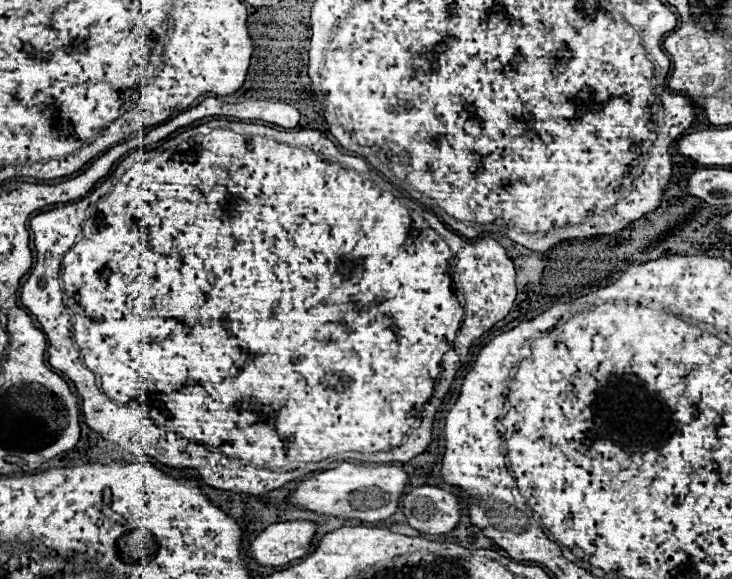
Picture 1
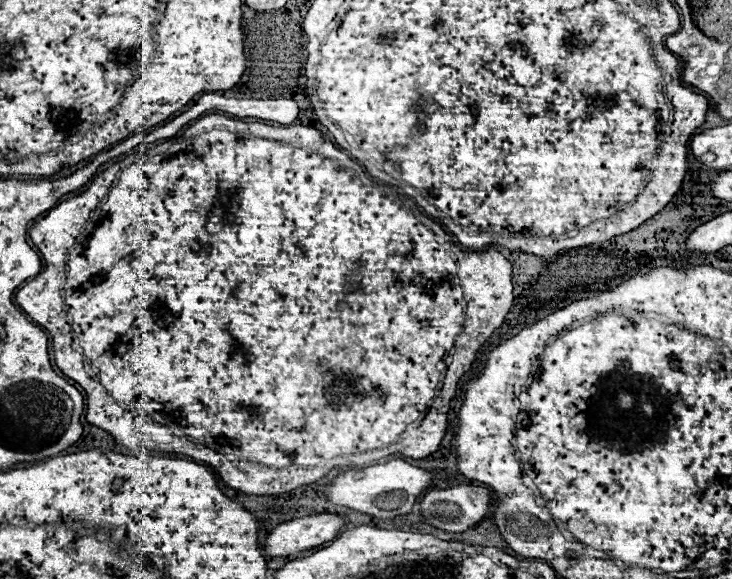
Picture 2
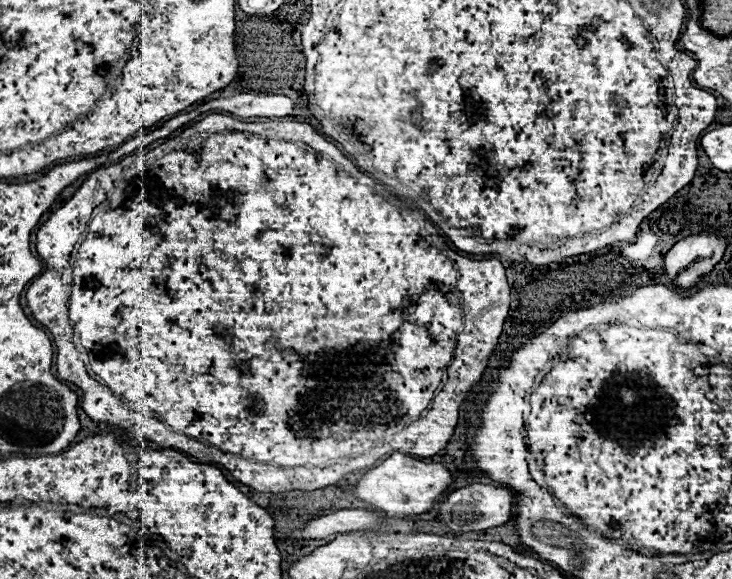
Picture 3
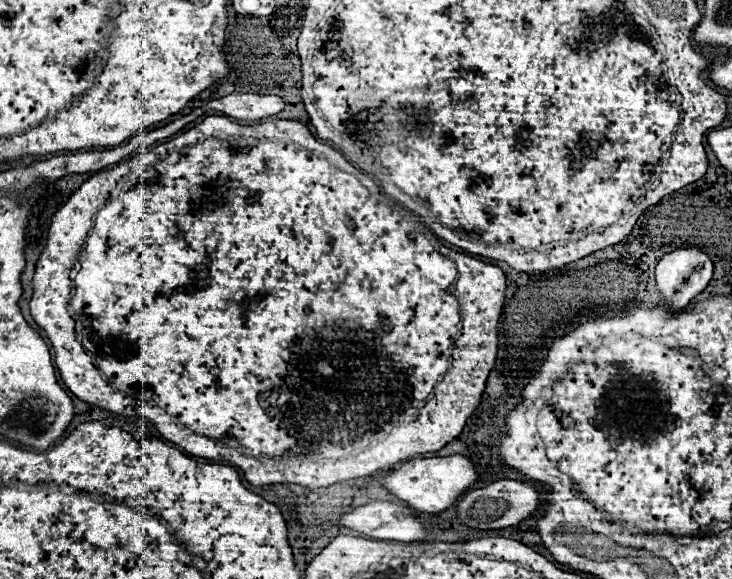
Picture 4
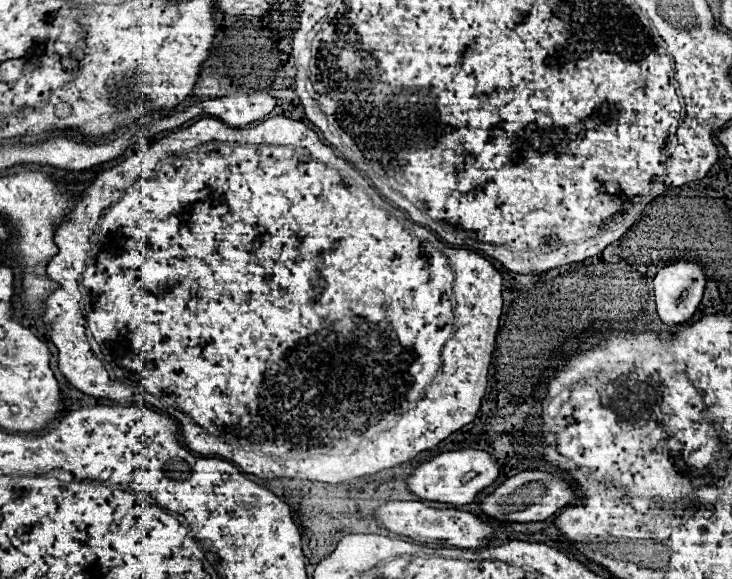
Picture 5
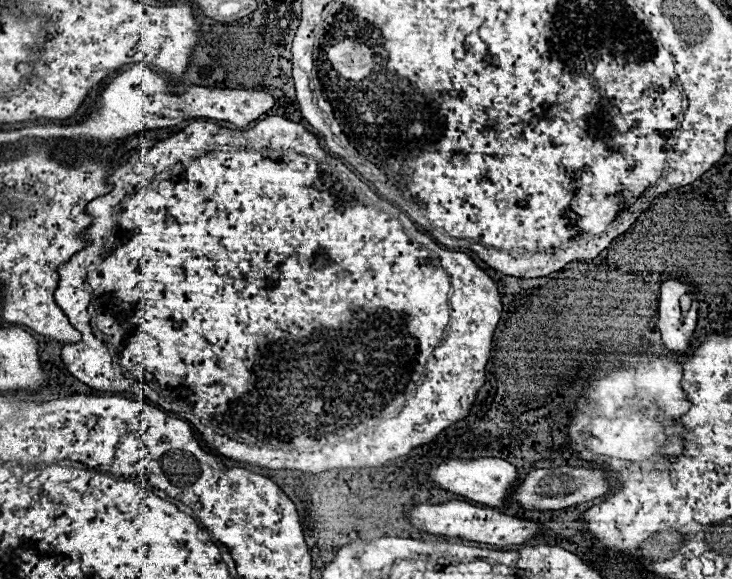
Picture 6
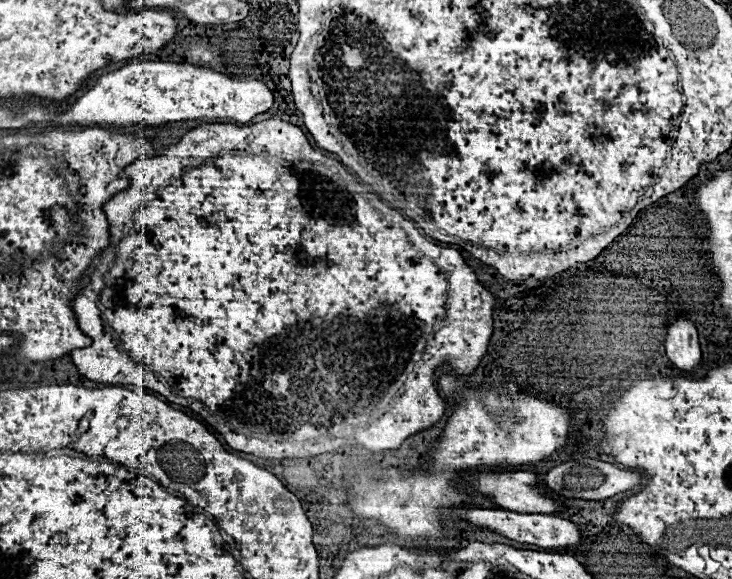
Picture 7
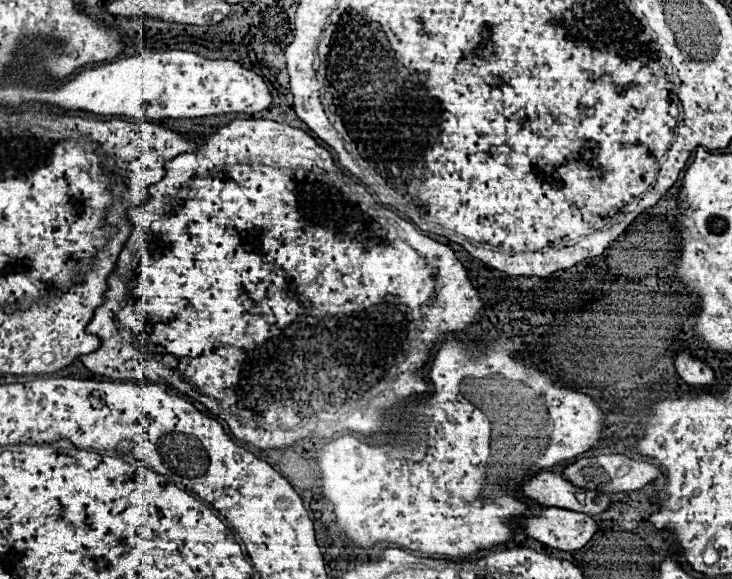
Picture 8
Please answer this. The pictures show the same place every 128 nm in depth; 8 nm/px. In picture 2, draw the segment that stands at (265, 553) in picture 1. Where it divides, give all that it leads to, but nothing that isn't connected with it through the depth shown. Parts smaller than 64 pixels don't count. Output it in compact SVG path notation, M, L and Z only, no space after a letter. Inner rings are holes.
M338 514L294 518L282 522L268 534L264 542L264 550L268 556L298 554L302 550L310 550L328 540L334 540L344 524L346 524L344 516Z

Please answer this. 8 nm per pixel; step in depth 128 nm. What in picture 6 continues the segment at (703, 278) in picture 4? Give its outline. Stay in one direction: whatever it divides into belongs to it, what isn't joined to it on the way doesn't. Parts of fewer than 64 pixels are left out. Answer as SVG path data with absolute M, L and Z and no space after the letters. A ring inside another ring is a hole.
M666 280L662 282L660 288L660 306L658 306L658 328L662 334L662 342L670 352L676 354L686 354L692 348L692 340L694 340L694 330L696 330L696 310L698 310L698 302L696 306L692 306L688 312L684 312L680 308L680 298L684 294L690 292L690 284L682 282L682 280Z

